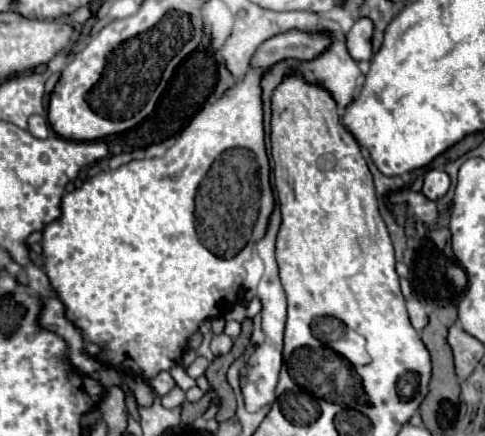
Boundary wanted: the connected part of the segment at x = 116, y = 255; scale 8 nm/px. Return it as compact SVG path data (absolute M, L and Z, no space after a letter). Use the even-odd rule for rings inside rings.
M297 29L287 31L287 33L279 33L279 35L271 37L271 39L267 39L257 49L257 53L253 55L247 75L239 83L235 83L231 89L227 89L223 93L223 97L211 99L189 121L189 125L179 135L145 148L139 148L145 152L144 159L129 161L129 163L125 163L121 167L109 169L107 173L101 171L95 177L87 179L81 185L81 189L75 189L73 193L63 197L63 201L61 201L61 217L51 221L43 229L43 239L41 239L41 247L43 247L43 271L49 277L51 287L57 291L59 301L65 305L65 317L81 331L85 343L95 343L95 345L101 347L101 351L107 355L107 363L111 367L115 367L115 369L119 369L123 373L139 375L145 381L153 379L161 371L169 371L177 363L177 359L183 355L183 351L185 351L185 347L189 343L189 337L193 333L197 333L199 325L203 321L207 321L207 319L221 317L223 313L227 313L239 301L239 291L243 289L243 279L245 279L245 263L251 259L253 245L267 231L267 221L269 221L269 217L273 213L273 207L275 207L275 199L273 199L273 191L271 191L271 183L269 183L269 171L271 169L269 169L269 159L267 159L267 153L265 153L261 79L279 61L285 61L285 59L311 61L311 59L319 57L319 53L323 53L331 45L331 41L333 41L333 37L329 33L323 33L323 31L307 33L307 31L297 31Z

